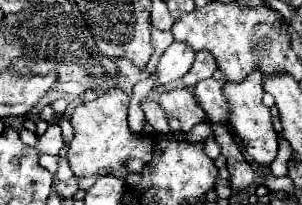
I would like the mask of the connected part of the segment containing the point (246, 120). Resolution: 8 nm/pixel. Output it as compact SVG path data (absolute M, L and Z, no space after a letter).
M252 72L242 82L226 82L224 84L224 96L228 98L228 104L230 104L230 124L238 136L238 140L242 142L246 154L254 162L258 162L260 166L270 166L278 152L278 134L272 126L270 108L262 104L262 94L264 94L264 90L262 90L262 74L260 72Z

